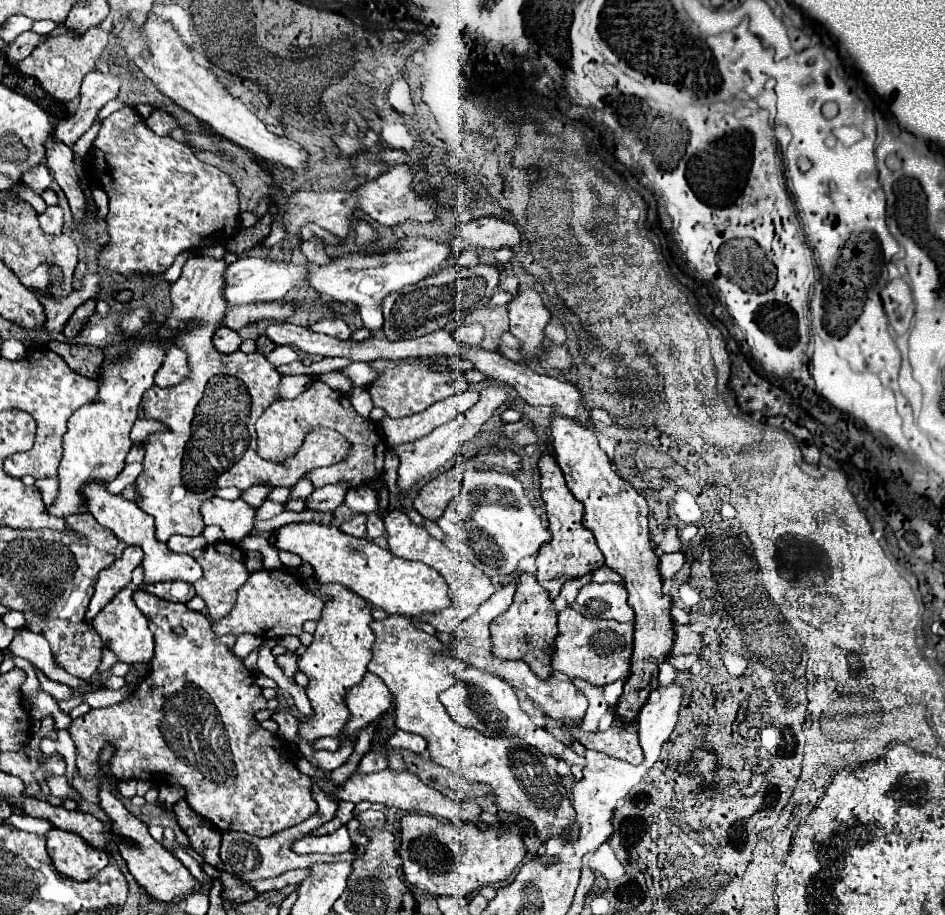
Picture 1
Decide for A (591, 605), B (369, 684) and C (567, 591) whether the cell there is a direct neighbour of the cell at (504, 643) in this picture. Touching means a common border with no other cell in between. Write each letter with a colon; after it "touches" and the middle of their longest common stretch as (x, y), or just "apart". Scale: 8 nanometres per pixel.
A: apart
B: apart
C: touches (555, 606)

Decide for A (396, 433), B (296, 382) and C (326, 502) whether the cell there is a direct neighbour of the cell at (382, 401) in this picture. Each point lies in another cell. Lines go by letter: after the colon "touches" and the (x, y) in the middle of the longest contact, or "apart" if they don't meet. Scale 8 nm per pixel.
A: touches (428, 407)
B: apart
C: apart

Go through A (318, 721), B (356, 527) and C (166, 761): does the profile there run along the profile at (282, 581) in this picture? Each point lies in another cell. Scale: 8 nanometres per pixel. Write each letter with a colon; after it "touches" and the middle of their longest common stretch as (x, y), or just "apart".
A: touches (322, 611)
B: apart
C: touches (219, 634)

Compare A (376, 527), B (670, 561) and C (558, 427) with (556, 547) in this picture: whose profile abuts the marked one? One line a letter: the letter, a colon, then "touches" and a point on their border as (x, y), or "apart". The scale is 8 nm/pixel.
A: apart
B: apart
C: touches (580, 502)

